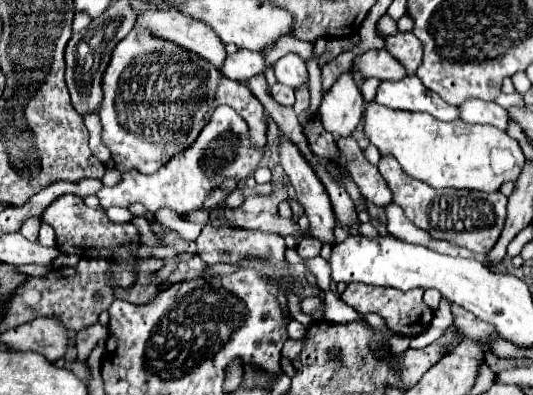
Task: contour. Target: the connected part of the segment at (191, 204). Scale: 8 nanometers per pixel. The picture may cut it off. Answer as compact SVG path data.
M220 105L210 123L202 129L196 143L184 153L176 155L168 165L164 165L154 175L142 175L138 171L122 173L122 183L116 187L102 187L98 191L98 201L102 209L110 207L130 207L132 203L142 203L150 213L156 213L162 207L174 209L176 213L188 213L200 209L204 197L220 187L224 179L246 179L252 175L262 161L262 151L250 147L246 121L228 105Z

